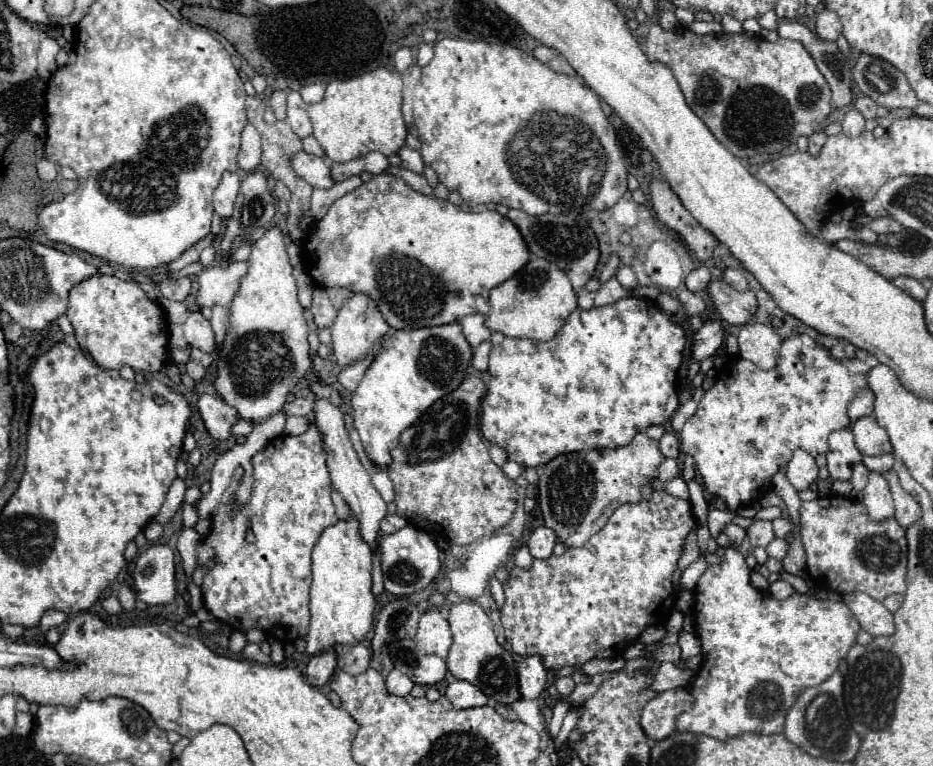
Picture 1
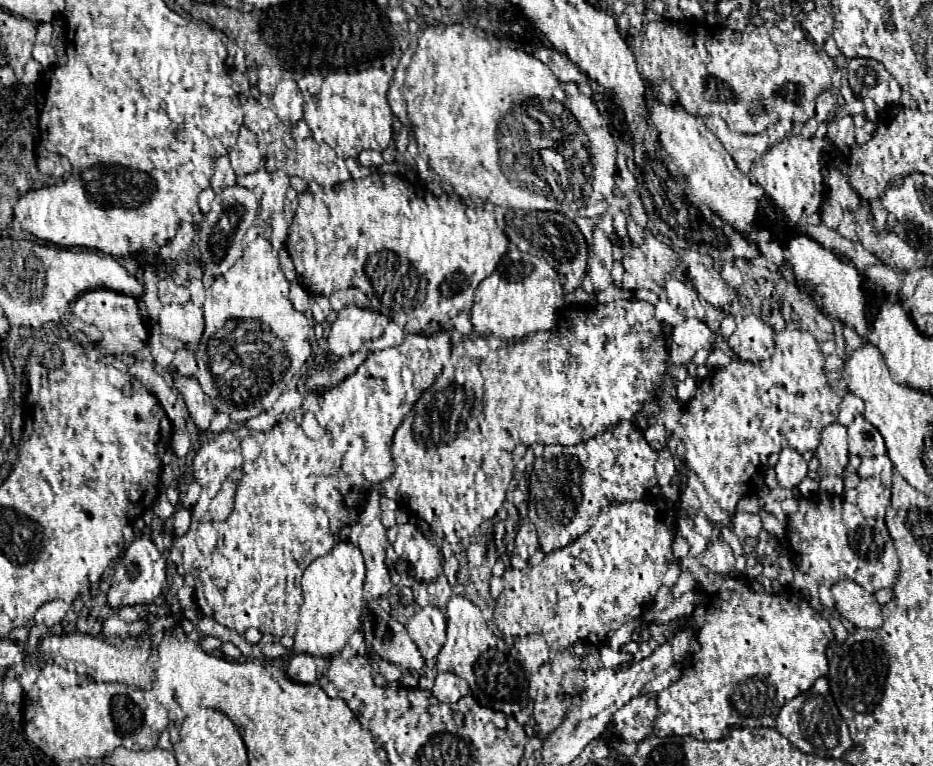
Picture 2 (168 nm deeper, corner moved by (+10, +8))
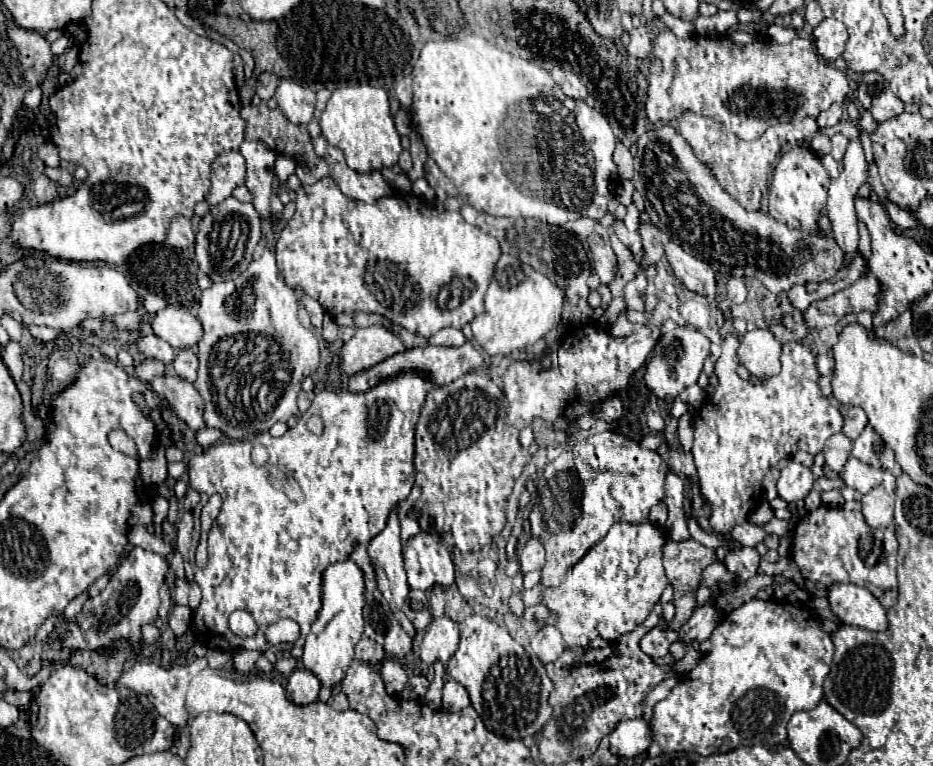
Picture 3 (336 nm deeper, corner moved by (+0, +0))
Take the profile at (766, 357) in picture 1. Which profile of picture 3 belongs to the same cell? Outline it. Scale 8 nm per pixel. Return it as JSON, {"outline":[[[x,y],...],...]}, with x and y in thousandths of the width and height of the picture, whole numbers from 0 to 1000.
{"outline":[[[805,431],[790,454],[792,473],[811,493],[831,491],[837,483],[837,446],[824,431]]]}

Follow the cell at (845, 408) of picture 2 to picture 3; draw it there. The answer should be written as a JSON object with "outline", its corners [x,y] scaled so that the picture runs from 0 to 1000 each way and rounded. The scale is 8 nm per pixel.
{"outline":[[[921,530],[910,533],[910,540],[906,543],[904,567],[908,567],[908,572],[916,574],[916,572],[925,564],[925,559],[927,559],[927,556],[929,556],[929,540],[927,540],[927,535],[925,535],[925,533],[921,533]]]}

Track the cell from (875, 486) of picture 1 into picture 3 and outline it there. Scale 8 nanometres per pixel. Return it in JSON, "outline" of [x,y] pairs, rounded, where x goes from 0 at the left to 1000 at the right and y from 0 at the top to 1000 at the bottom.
{"outline":[[[938,634],[931,645],[923,650],[927,681],[934,689],[951,689],[957,684],[957,648],[949,642],[946,634]]]}

